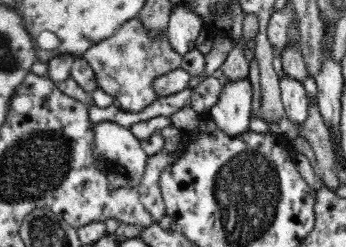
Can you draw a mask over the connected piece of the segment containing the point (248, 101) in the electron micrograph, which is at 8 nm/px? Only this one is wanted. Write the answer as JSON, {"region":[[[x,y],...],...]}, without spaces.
{"region":[[[248,78],[226,83],[218,102],[211,108],[209,117],[230,138],[250,131],[250,108],[252,108],[252,85]]]}

